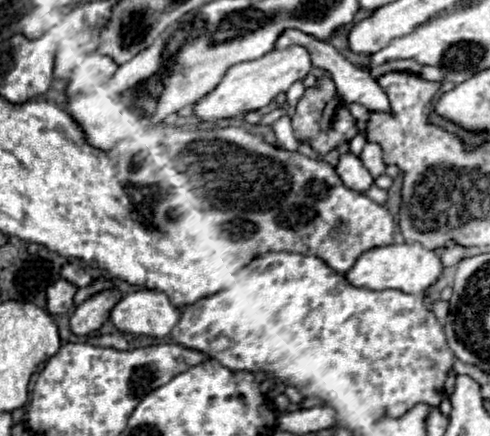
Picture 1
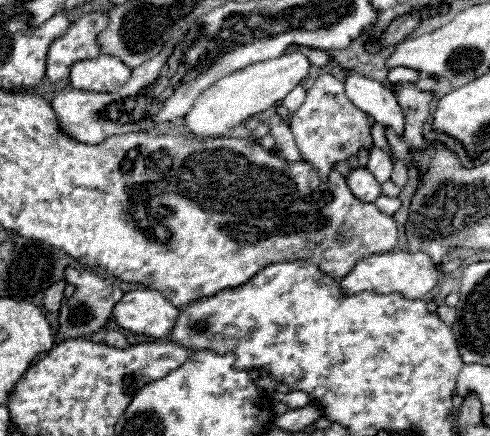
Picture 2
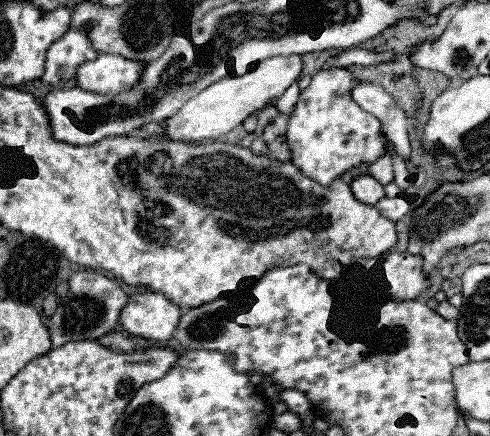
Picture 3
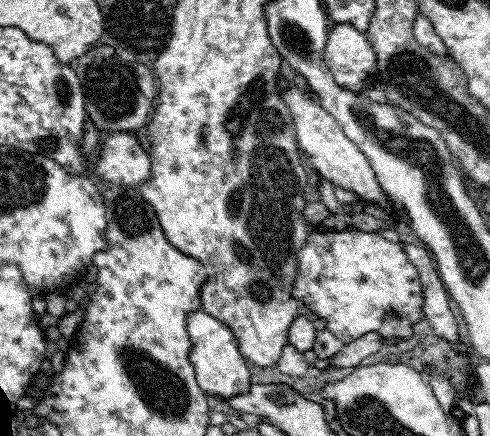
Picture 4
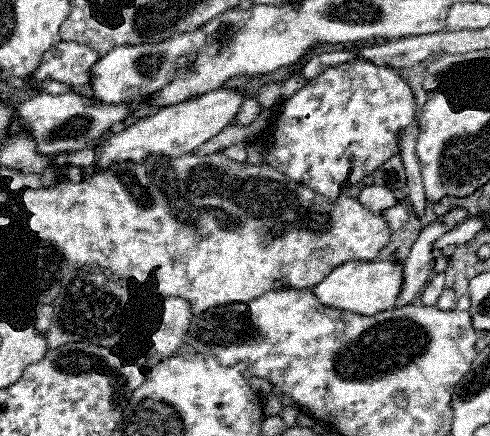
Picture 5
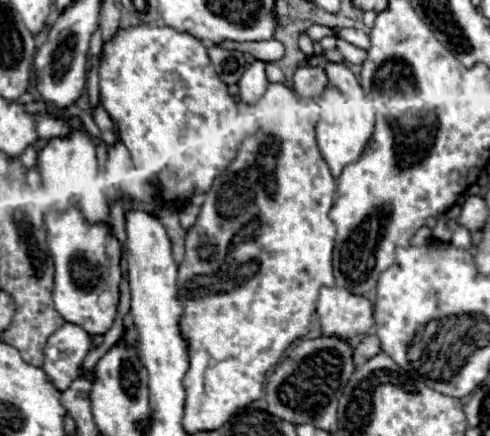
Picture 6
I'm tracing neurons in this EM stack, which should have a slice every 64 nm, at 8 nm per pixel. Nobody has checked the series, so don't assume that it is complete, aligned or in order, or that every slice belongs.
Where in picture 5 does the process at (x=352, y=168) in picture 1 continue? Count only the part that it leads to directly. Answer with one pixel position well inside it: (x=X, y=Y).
(x=374, y=198)

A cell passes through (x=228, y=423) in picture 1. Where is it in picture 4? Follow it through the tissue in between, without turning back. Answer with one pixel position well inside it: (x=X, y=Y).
(x=22, y=209)

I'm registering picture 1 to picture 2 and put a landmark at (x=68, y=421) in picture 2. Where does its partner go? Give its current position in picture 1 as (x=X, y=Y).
(x=73, y=426)

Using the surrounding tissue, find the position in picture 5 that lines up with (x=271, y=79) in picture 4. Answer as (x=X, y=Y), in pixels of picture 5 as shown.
(x=118, y=157)

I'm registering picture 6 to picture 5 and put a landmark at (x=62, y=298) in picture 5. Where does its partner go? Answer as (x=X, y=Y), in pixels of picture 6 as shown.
(x=291, y=413)

